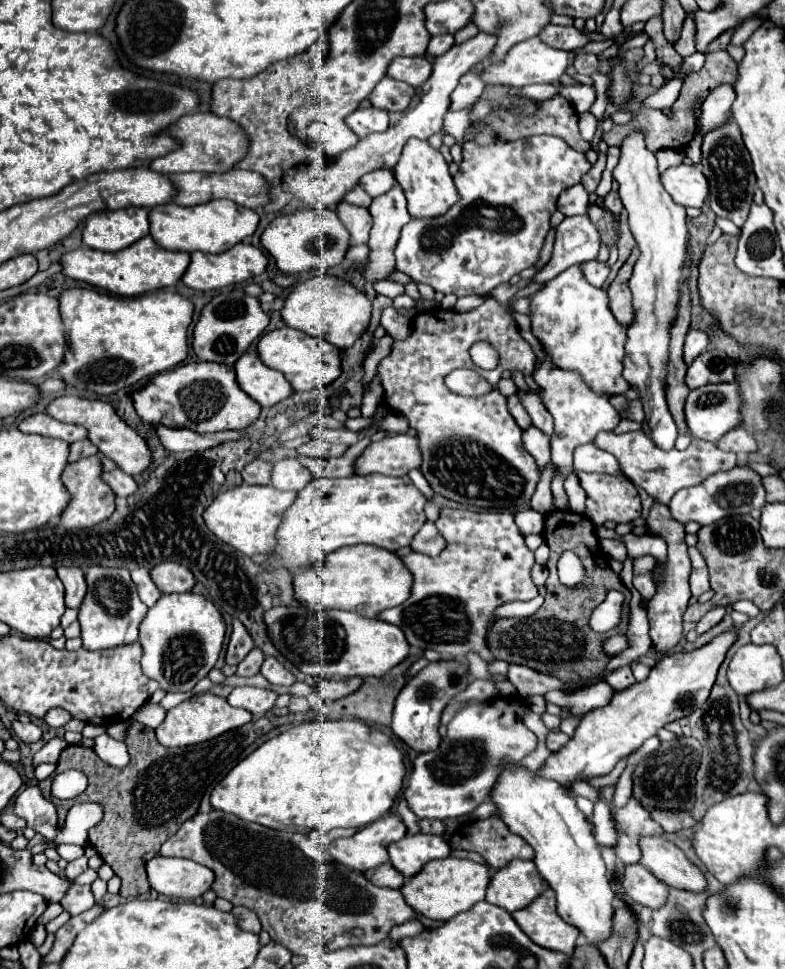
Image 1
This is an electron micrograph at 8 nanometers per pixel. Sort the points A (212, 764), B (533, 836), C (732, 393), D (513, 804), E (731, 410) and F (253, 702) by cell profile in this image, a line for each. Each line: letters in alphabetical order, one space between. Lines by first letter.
A
B D
C E
F

